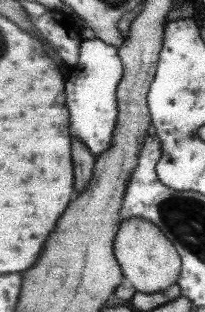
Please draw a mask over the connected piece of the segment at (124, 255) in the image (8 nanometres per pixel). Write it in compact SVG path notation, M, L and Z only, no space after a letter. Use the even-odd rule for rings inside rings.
M128 218L121 221L113 250L126 281L137 292L153 294L177 285L179 274L183 270L181 255L178 255L177 247L154 222L148 222L144 218Z

